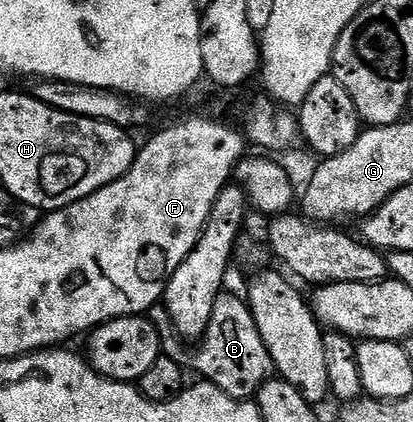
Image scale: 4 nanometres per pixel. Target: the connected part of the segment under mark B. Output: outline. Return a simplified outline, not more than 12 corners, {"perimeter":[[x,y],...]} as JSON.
{"perimeter":[[218,294],[194,368],[252,399],[273,361],[244,297]]}

